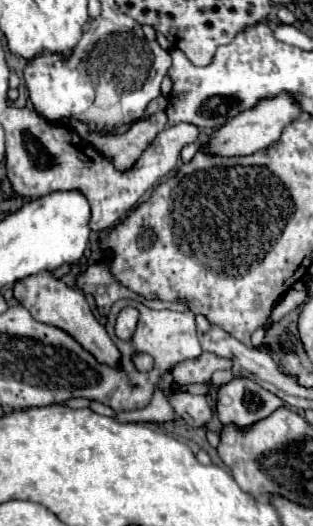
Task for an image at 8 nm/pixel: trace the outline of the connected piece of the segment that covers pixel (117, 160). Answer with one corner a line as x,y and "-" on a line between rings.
159,111
143,121
135,121
131,129
123,135
99,135
91,133
89,127
81,121
71,119
69,127
87,143
91,143
103,157
111,159
111,163
119,171
127,171
135,165
139,155
149,147
149,143
167,127
165,111

